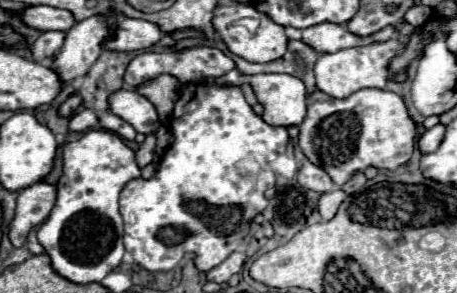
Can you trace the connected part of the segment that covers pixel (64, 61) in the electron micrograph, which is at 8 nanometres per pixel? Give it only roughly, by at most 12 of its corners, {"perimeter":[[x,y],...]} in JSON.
{"perimeter":[[92,16],[66,32],[50,66],[62,84],[88,74],[108,34]]}

